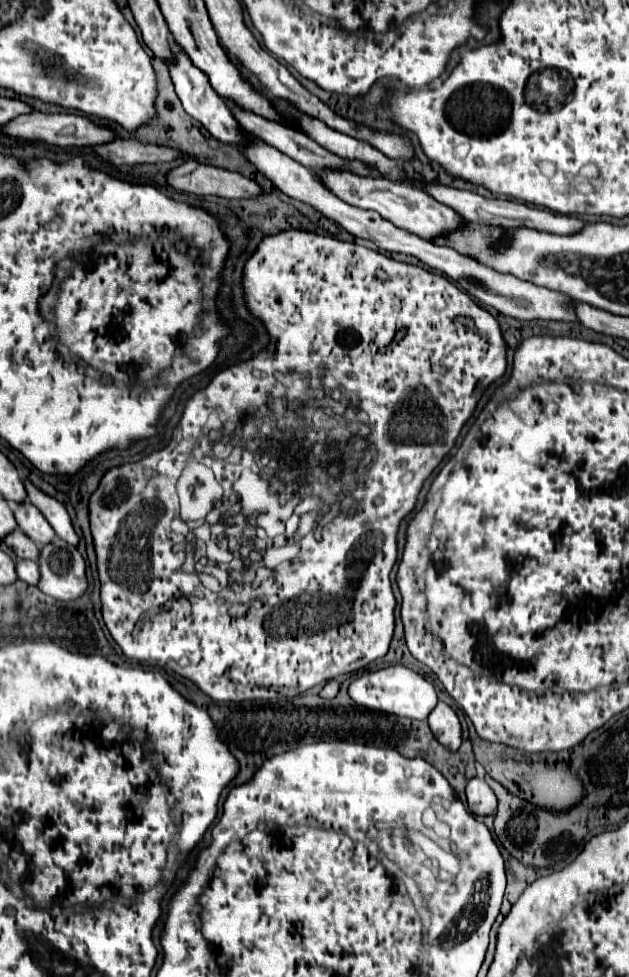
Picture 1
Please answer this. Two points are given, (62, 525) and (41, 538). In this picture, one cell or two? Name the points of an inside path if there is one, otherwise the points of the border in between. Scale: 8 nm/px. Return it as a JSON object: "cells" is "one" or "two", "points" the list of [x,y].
{"cells":"two","points":[[27,499],[49,521],[56,537]]}

